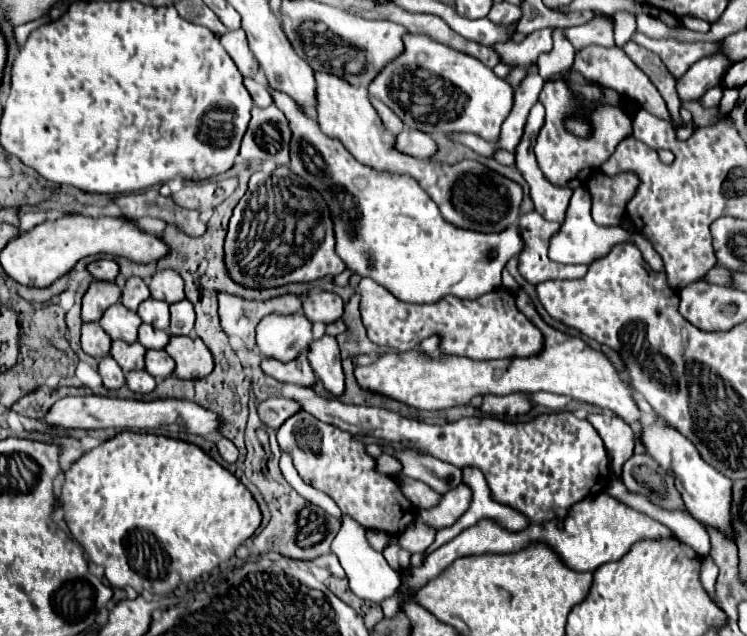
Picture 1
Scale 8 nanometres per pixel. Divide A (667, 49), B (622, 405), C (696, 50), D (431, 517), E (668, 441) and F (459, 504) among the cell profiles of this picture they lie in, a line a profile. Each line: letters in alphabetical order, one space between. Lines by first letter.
A C
B
D F
E

